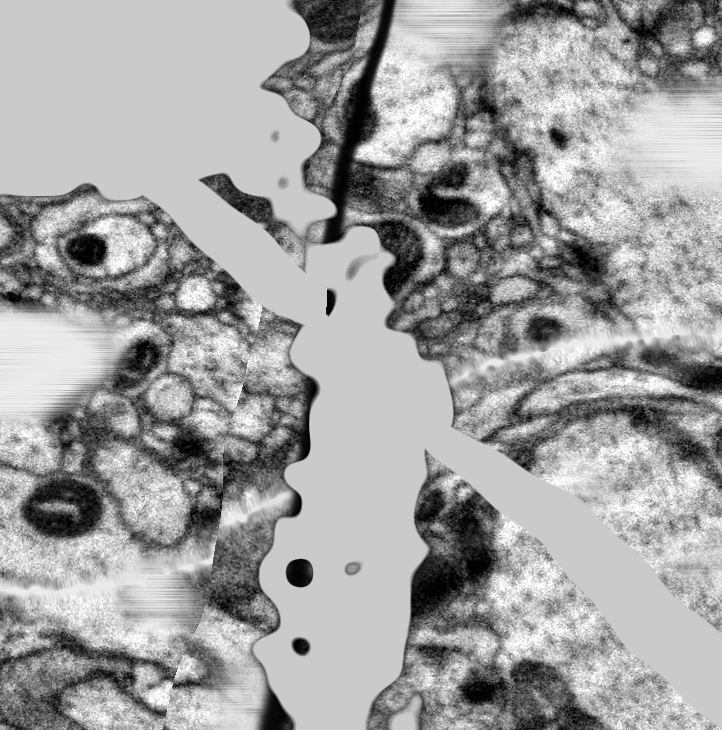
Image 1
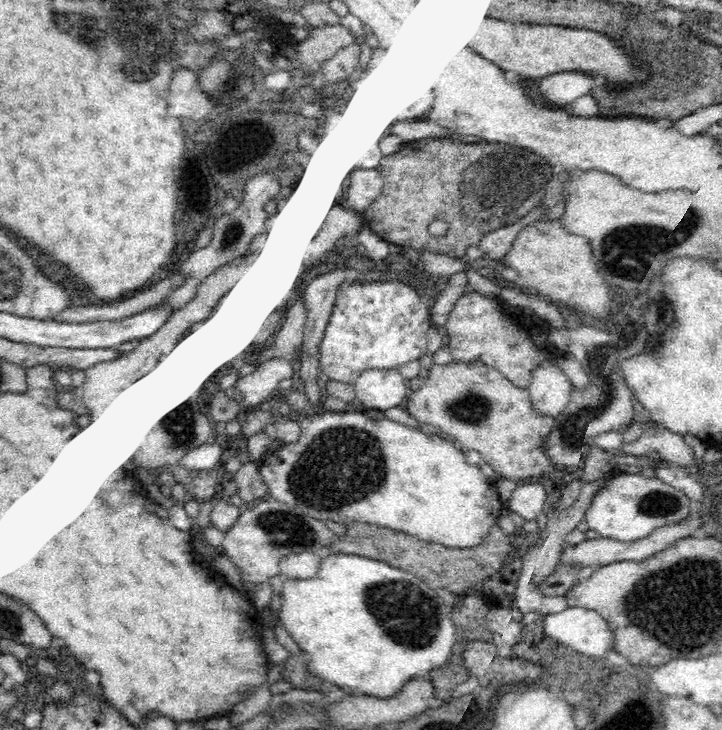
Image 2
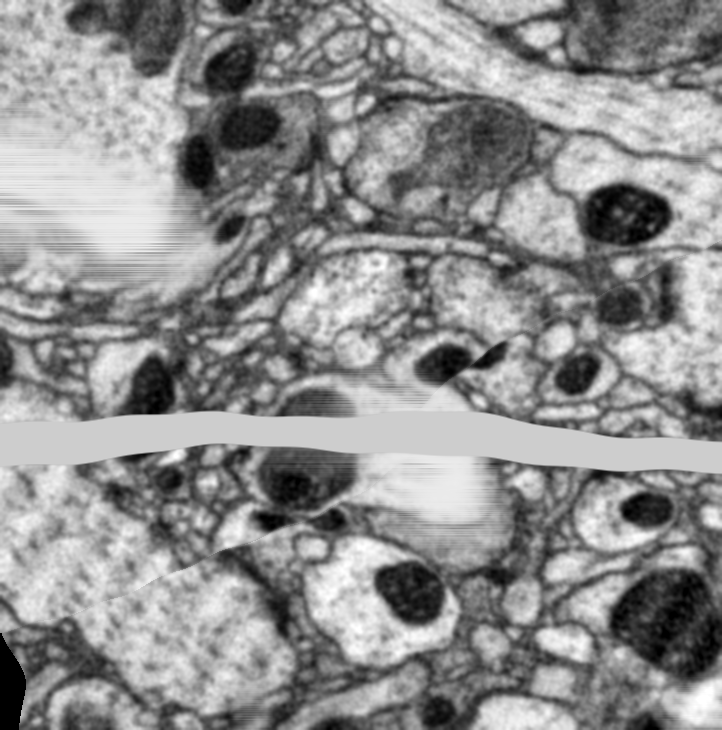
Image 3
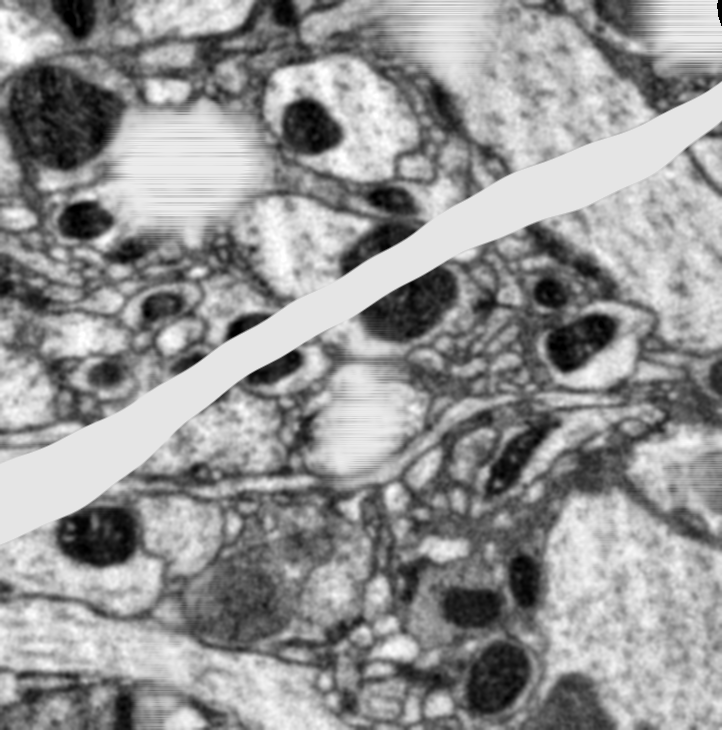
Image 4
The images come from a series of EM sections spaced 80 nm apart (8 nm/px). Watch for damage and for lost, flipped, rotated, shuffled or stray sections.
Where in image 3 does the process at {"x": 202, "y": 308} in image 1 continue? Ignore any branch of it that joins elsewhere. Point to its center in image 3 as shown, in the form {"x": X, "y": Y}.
{"x": 530, "y": 482}

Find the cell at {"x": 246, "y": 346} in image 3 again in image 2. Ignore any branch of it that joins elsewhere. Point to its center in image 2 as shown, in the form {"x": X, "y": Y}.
{"x": 256, "y": 388}

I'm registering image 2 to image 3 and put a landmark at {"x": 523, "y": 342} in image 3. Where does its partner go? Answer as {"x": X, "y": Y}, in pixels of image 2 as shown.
{"x": 514, "y": 401}

